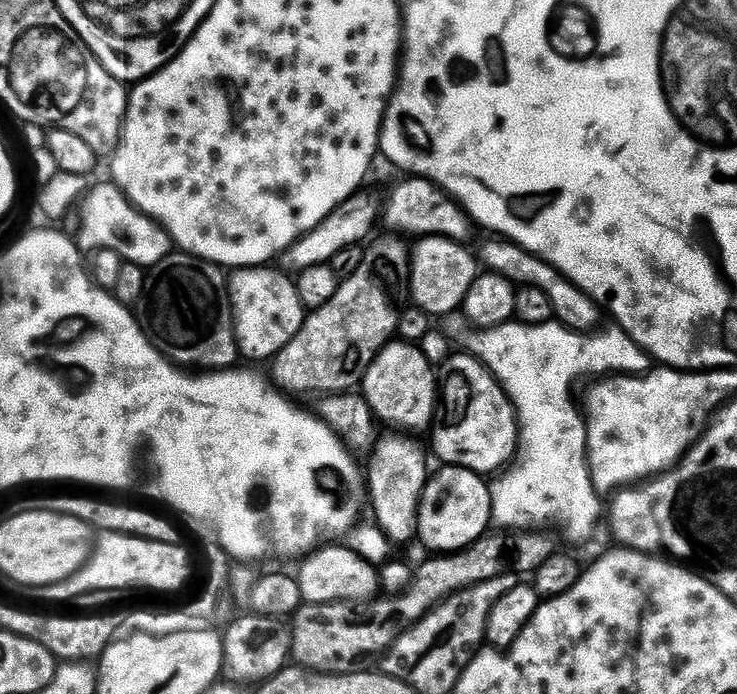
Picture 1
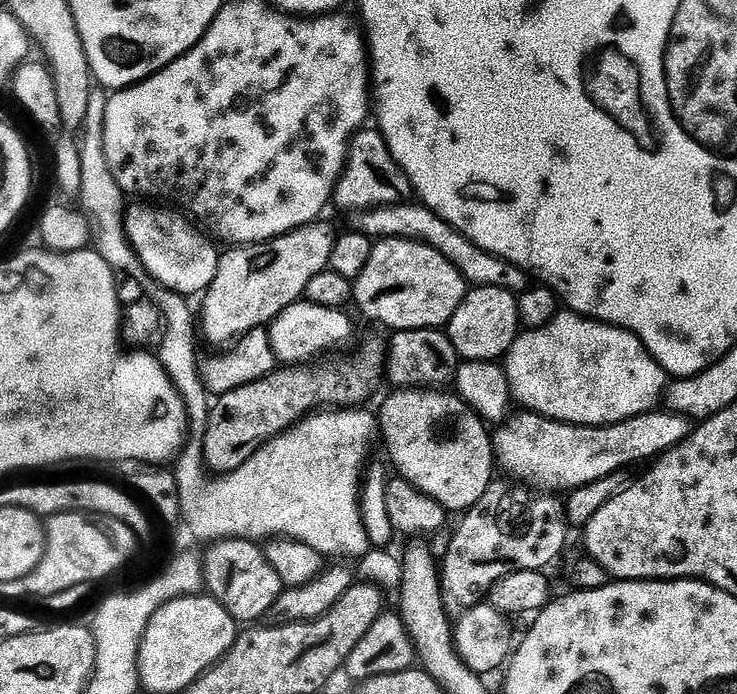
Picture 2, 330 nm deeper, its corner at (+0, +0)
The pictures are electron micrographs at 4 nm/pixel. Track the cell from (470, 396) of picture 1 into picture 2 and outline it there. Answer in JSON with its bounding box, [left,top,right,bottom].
[494,410,694,490]

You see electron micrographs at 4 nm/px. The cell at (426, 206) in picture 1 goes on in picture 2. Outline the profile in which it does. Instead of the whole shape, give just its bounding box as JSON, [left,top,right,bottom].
[334,126,414,214]

